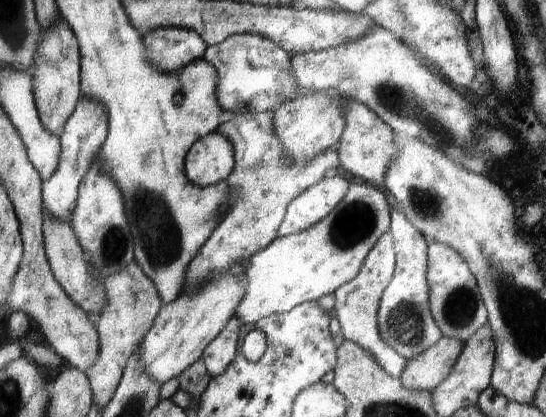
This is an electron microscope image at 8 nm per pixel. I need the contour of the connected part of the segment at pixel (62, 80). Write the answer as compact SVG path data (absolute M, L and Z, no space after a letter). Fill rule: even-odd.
M62 16L59 23L51 25L53 29L45 29L45 37L37 55L37 73L35 73L36 98L41 119L49 131L57 133L61 127L67 126L73 113L76 113L81 99L84 98L82 87L83 55L77 33L73 31L69 21Z

